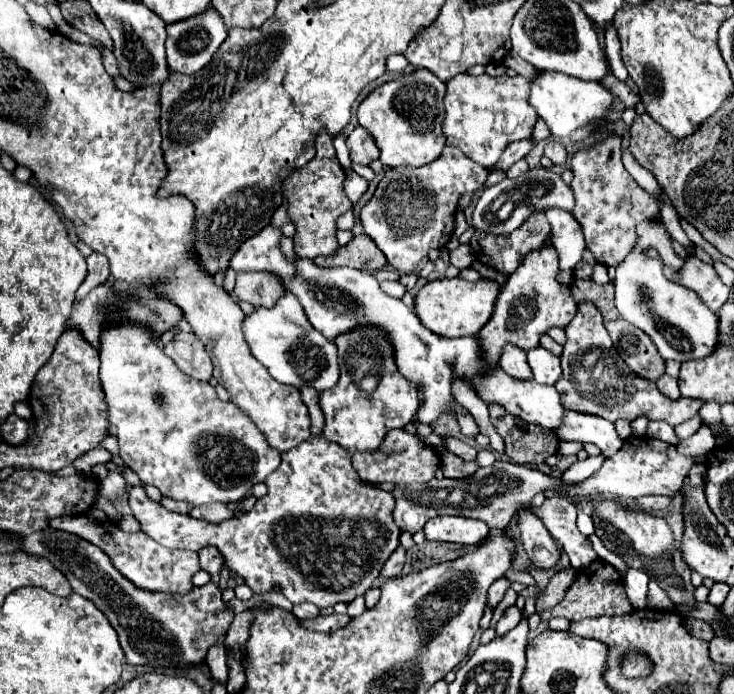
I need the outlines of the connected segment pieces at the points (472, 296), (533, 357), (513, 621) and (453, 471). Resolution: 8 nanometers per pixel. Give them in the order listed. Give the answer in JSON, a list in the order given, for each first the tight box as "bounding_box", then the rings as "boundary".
[{"bounding_box":[415,278,499,338],"boundary":[[[463,278],[433,280],[427,282],[415,296],[415,314],[419,316],[421,324],[429,328],[433,334],[445,338],[471,336],[477,334],[481,326],[485,326],[485,322],[491,318],[497,294],[499,284],[493,280],[479,280],[479,282],[467,282]]]},{"bounding_box":[527,346,561,386],"boundary":[[[537,346],[537,348],[529,350],[527,360],[529,360],[529,366],[533,370],[533,378],[539,384],[553,386],[557,382],[557,378],[561,378],[561,360],[559,360],[559,356],[545,350],[543,346]]]},{"bounding_box":[495,606,521,636],"boundary":[[[509,606],[509,608],[503,612],[503,616],[501,616],[501,620],[497,622],[497,626],[495,626],[497,634],[501,636],[501,634],[509,632],[511,628],[515,628],[515,626],[519,624],[519,620],[521,620],[521,610],[519,610],[517,606]]]},{"bounding_box":[441,450,479,478],"boundary":[[[445,450],[441,454],[441,470],[445,476],[449,478],[465,478],[465,476],[471,476],[473,472],[477,472],[479,464],[473,460],[473,462],[465,462],[463,458],[459,458],[457,454]]]}]

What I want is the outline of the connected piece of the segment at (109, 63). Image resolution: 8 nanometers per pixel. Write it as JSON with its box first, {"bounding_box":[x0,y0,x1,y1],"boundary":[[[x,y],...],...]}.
{"bounding_box":[101,48,121,78],"boundary":[[[105,48],[101,54],[103,54],[103,66],[105,66],[105,70],[107,70],[113,78],[121,78],[121,72],[117,70],[117,60],[113,58],[113,52]]]}

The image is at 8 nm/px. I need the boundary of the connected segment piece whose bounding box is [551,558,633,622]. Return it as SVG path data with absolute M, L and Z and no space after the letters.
M597 558L587 568L577 570L575 582L567 590L565 598L551 610L551 614L563 616L571 622L579 622L585 618L597 618L597 616L605 616L605 614L607 616L621 616L621 614L629 614L629 610L633 610L633 606L625 594L619 572L609 562L603 562L601 558Z

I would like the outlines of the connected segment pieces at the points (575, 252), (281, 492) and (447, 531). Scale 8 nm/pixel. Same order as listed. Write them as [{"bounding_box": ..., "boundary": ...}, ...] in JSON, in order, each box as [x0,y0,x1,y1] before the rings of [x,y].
[{"bounding_box":[545,210,585,284],"boundary":[[[545,210],[551,224],[551,244],[559,254],[559,280],[569,284],[573,280],[573,270],[585,252],[585,236],[581,234],[581,224],[567,210]]]},{"bounding_box":[129,436,401,608],"boundary":[[[311,436],[293,450],[283,452],[281,458],[281,466],[269,474],[269,478],[265,478],[269,488],[267,494],[259,498],[241,518],[211,524],[175,514],[163,508],[159,502],[149,500],[141,486],[133,486],[129,490],[129,506],[133,516],[139,520],[141,530],[161,546],[183,550],[201,550],[209,544],[217,546],[225,556],[227,566],[231,566],[231,570],[237,572],[255,594],[267,594],[279,588],[289,602],[313,602],[319,608],[327,608],[337,602],[351,602],[353,598],[363,596],[377,580],[387,558],[399,546],[401,530],[393,520],[393,510],[387,506],[387,492],[363,482],[357,470],[353,470],[351,454],[335,442],[329,442],[325,436]]]},{"bounding_box":[423,516,489,546],"boundary":[[[437,516],[425,524],[423,532],[427,540],[443,540],[471,546],[483,542],[489,534],[489,528],[479,520],[459,516]]]}]

